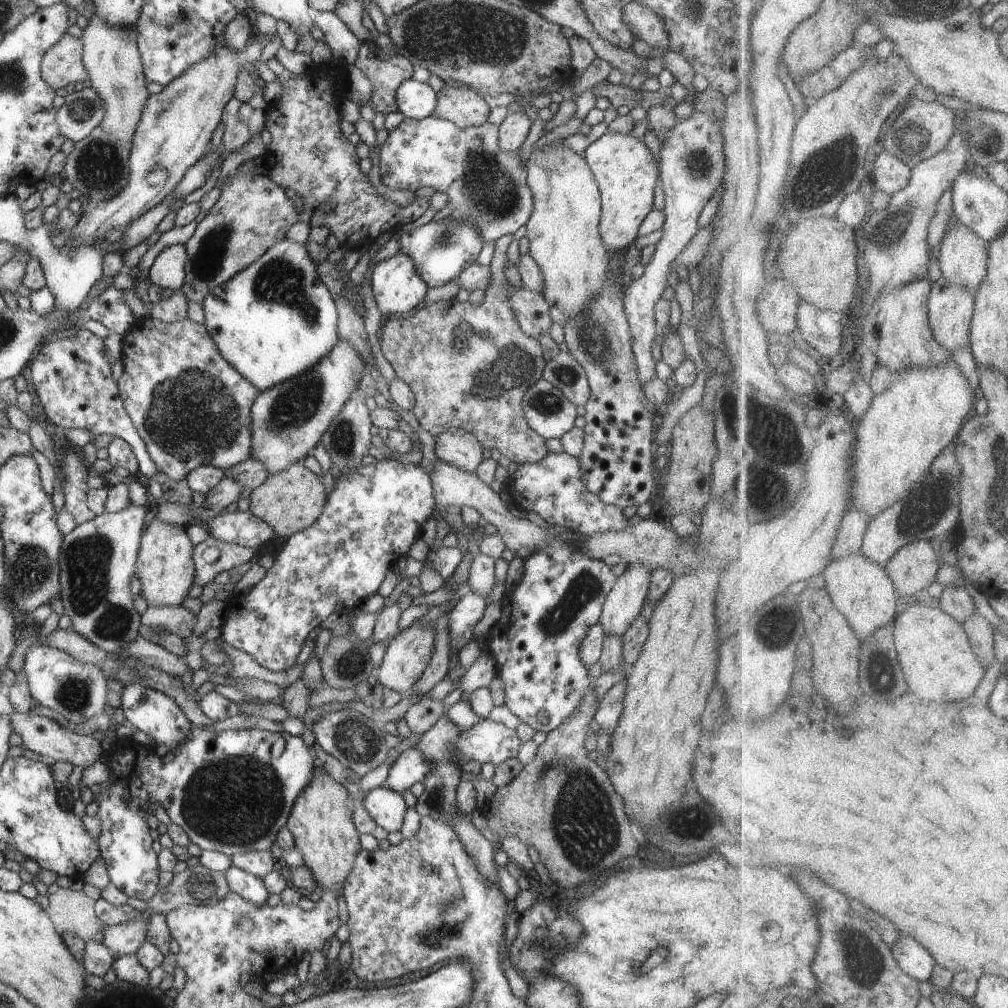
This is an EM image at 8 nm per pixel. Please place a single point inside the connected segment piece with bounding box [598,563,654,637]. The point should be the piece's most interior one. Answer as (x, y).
(622, 605)

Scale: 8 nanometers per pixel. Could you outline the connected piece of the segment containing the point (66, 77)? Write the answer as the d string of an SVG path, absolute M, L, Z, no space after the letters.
M66 33L58 44L46 51L41 62L42 78L56 92L65 94L70 84L88 78L83 65L82 41Z

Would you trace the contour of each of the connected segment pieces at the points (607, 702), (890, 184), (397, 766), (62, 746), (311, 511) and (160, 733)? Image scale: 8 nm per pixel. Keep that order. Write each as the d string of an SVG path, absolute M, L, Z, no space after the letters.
M625 679L618 681L605 695L599 700L597 711L594 718L606 733L616 728L622 714L623 700L625 697L627 682Z
M883 151L876 158L872 179L876 190L881 190L894 197L897 192L905 189L913 177L913 166L900 157Z
M406 748L390 768L387 779L381 786L386 786L398 794L404 794L413 784L424 780L433 769L433 763L416 749Z
M12 713L9 718L12 730L22 737L24 749L44 756L48 761L70 761L76 766L86 768L102 757L104 750L101 748L99 735L78 735L74 731L60 725L56 720L39 715L27 715L26 713Z
M302 462L291 464L290 468L277 475L268 475L267 479L258 485L249 496L249 511L256 518L266 522L275 534L272 540L258 546L258 550L255 551L256 559L266 555L275 559L289 536L303 531L318 520L322 514L326 497L327 493L320 477L304 467Z
M134 679L123 686L121 706L128 725L133 729L142 730L159 745L166 744L171 749L179 747L188 737L191 722L182 709L163 692L145 685L140 679Z

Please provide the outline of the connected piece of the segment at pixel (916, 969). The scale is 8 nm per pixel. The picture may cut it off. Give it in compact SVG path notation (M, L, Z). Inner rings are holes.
M902 934L893 947L893 951L908 975L917 978L920 982L932 980L934 968L938 962L932 952L919 940Z

